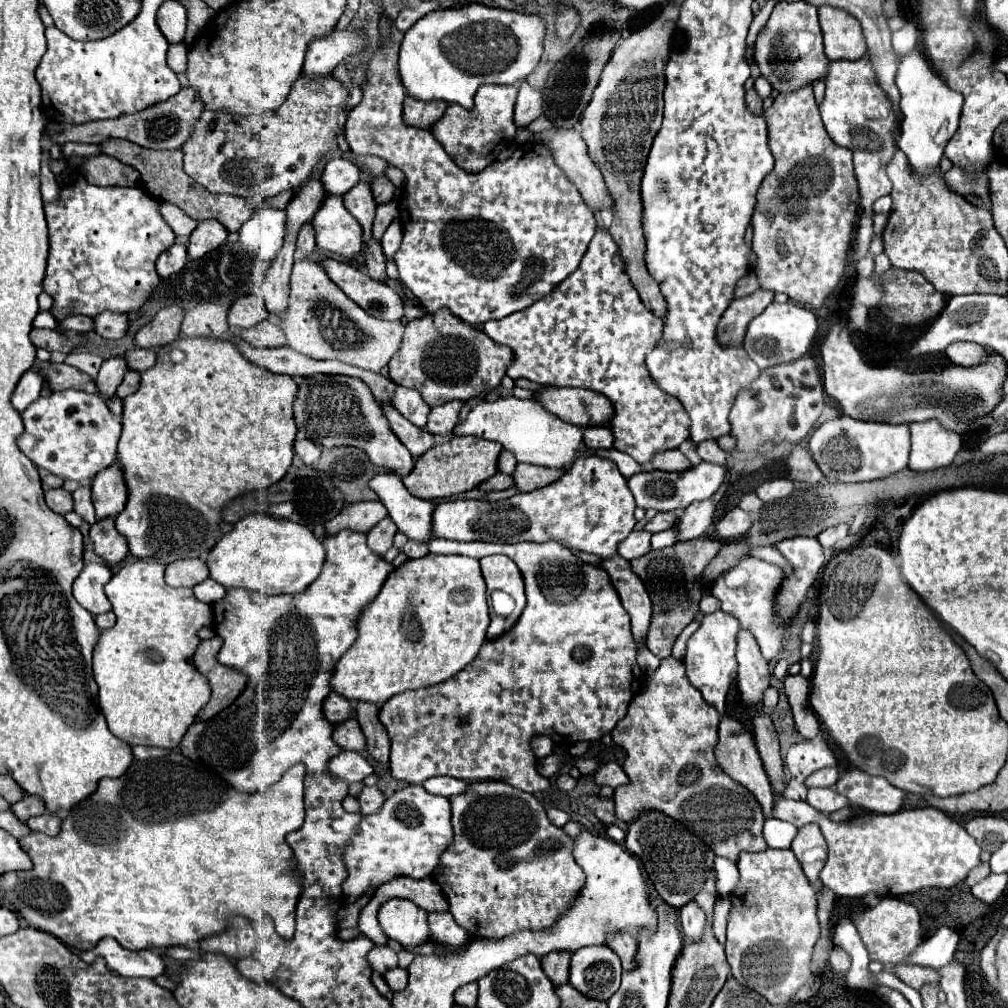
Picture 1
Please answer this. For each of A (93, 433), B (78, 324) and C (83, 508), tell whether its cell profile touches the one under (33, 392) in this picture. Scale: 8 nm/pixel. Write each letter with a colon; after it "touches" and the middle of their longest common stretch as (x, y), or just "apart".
A: touches (29, 403)
B: apart
C: apart

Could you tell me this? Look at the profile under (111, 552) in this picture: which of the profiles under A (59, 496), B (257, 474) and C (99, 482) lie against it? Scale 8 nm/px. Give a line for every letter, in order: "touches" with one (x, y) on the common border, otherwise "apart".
A: apart
B: touches (121, 534)
C: touches (105, 517)

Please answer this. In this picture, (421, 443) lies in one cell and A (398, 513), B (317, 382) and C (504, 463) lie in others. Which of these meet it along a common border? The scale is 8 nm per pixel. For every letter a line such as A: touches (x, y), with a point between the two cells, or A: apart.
A: apart
B: touches (395, 434)
C: apart

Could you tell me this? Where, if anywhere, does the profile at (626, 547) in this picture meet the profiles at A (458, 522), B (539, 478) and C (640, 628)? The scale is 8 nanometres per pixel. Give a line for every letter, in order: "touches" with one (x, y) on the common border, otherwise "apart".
A: touches (622, 540)
B: apart
C: touches (623, 557)

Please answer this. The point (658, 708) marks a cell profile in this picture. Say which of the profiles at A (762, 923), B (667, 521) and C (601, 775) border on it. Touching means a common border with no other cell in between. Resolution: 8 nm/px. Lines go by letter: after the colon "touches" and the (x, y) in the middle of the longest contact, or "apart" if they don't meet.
A: touches (751, 851)
B: apart
C: touches (625, 774)

